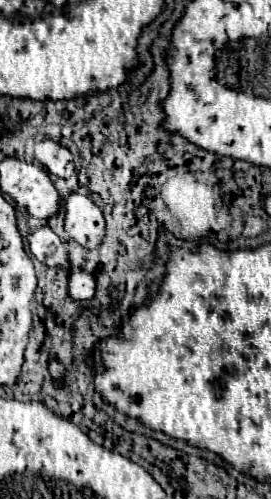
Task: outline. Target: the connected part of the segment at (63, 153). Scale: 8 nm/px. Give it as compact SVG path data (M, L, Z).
M44 139L34 145L34 157L56 177L64 177L64 173L74 171L74 157L72 153L58 145L56 141Z

